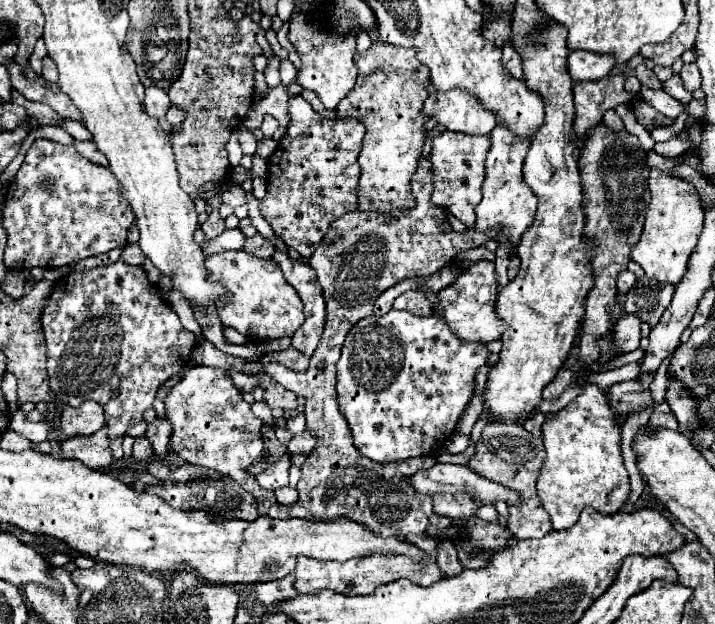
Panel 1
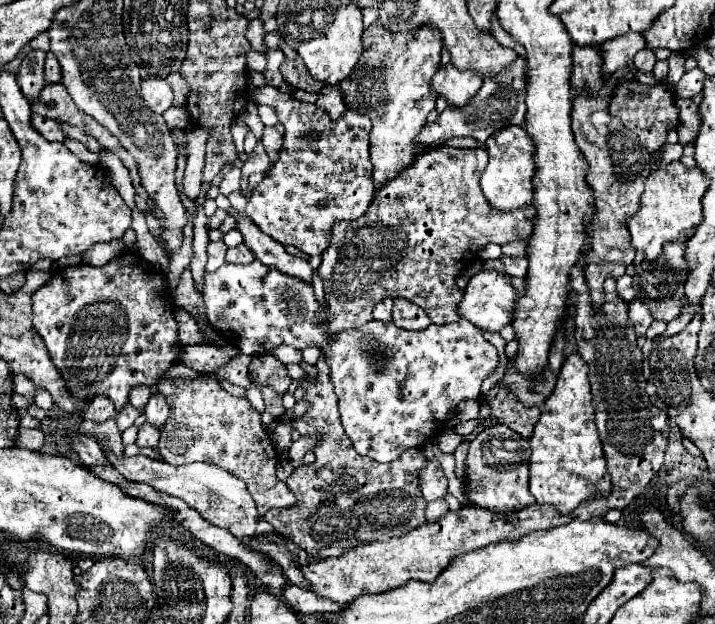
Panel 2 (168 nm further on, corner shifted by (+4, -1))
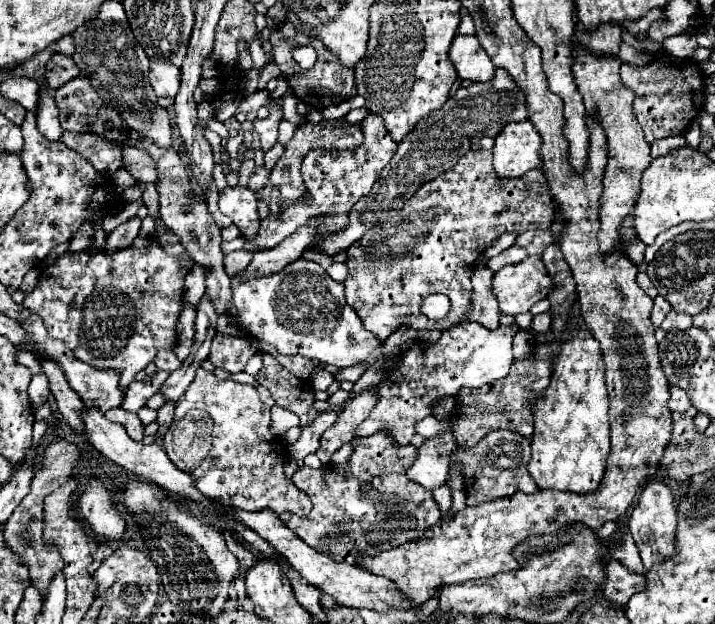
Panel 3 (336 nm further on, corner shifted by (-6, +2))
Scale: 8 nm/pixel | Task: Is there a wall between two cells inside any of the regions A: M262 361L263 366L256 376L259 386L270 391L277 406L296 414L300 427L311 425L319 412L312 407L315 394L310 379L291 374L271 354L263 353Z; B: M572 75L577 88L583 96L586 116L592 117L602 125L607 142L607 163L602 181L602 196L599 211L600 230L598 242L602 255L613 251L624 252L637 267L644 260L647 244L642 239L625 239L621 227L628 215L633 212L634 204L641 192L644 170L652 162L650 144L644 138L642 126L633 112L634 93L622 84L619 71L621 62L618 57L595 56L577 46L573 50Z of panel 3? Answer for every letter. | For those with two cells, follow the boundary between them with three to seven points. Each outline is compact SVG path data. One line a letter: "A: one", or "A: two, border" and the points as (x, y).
A: one
B: one

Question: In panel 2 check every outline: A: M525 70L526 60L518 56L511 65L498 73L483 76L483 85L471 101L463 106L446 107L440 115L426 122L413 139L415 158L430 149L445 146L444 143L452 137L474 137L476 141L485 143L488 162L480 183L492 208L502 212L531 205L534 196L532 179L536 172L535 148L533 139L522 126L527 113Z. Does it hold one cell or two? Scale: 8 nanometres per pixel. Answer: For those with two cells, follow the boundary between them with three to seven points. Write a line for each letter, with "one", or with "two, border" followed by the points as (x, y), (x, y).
A: two, border (521, 126), (511, 125), (500, 128), (485, 142)

